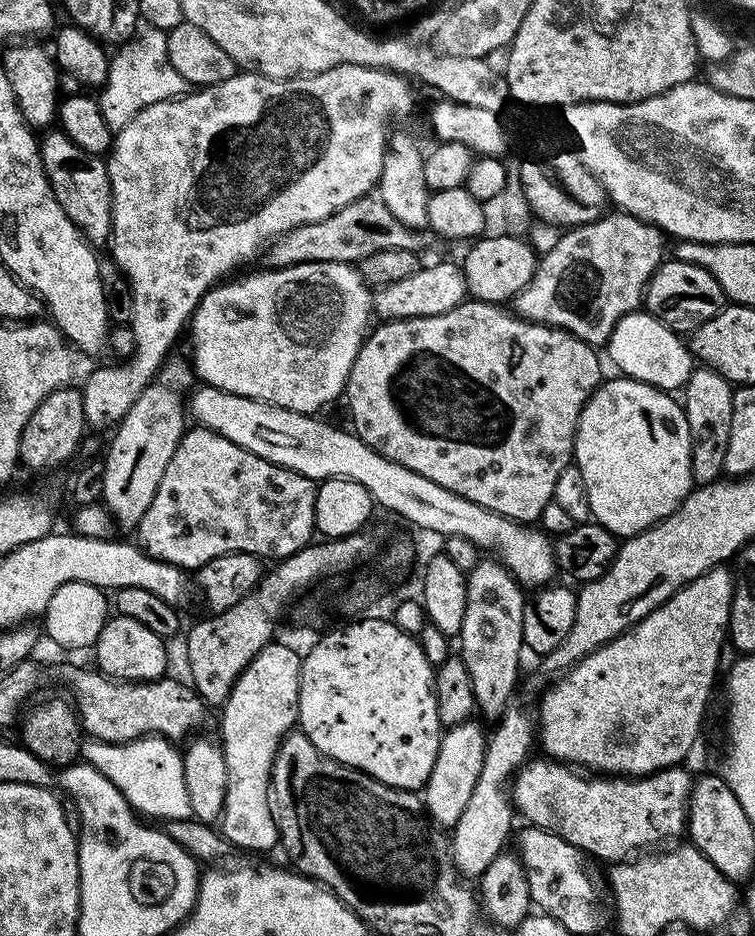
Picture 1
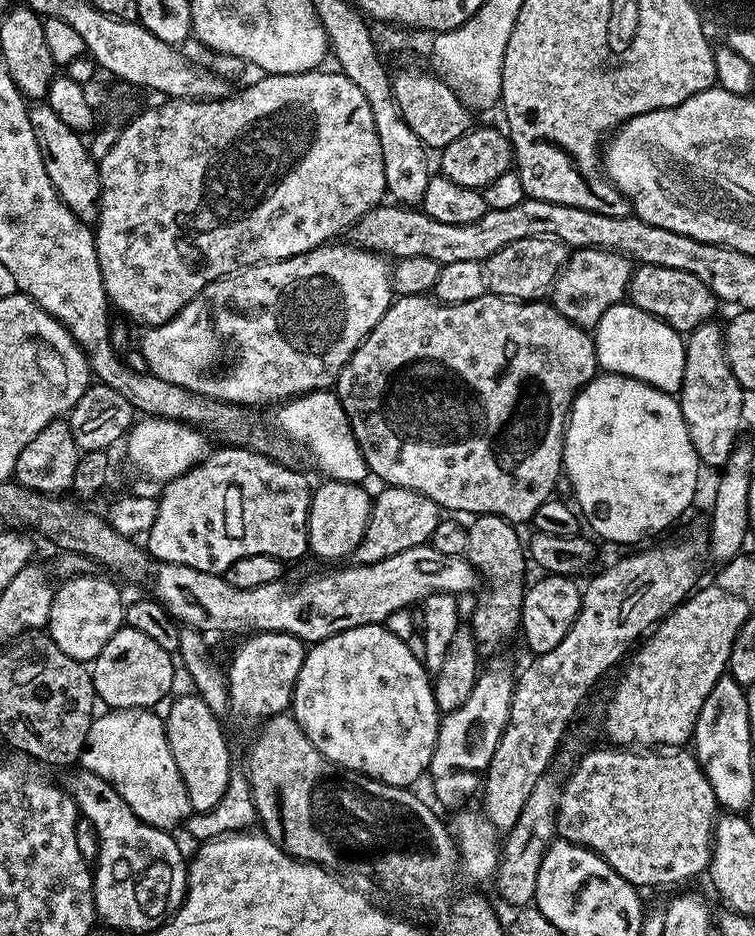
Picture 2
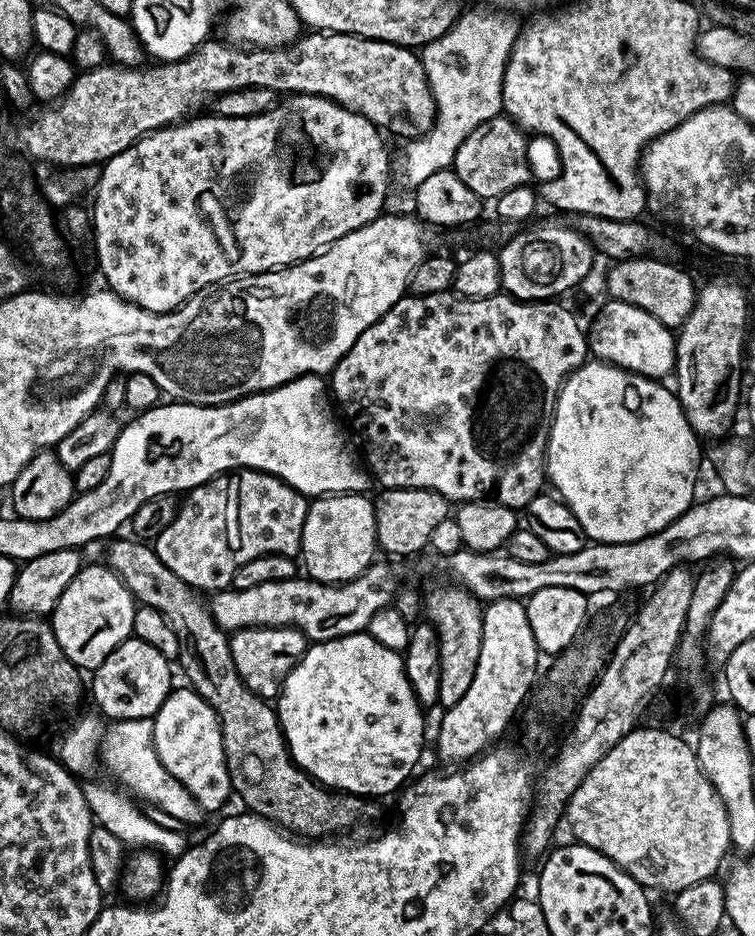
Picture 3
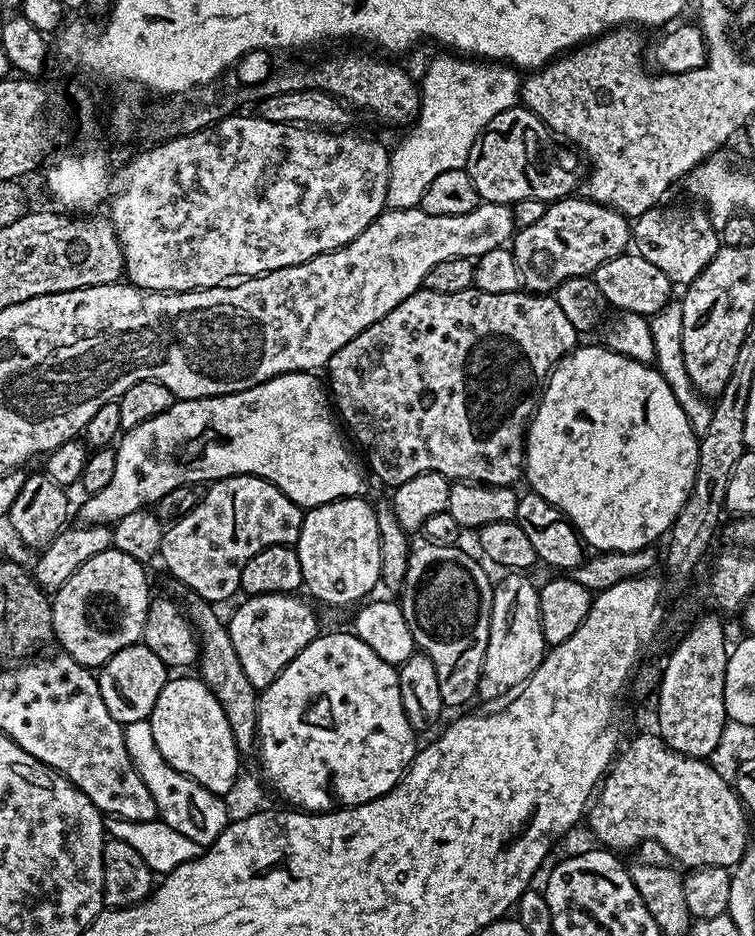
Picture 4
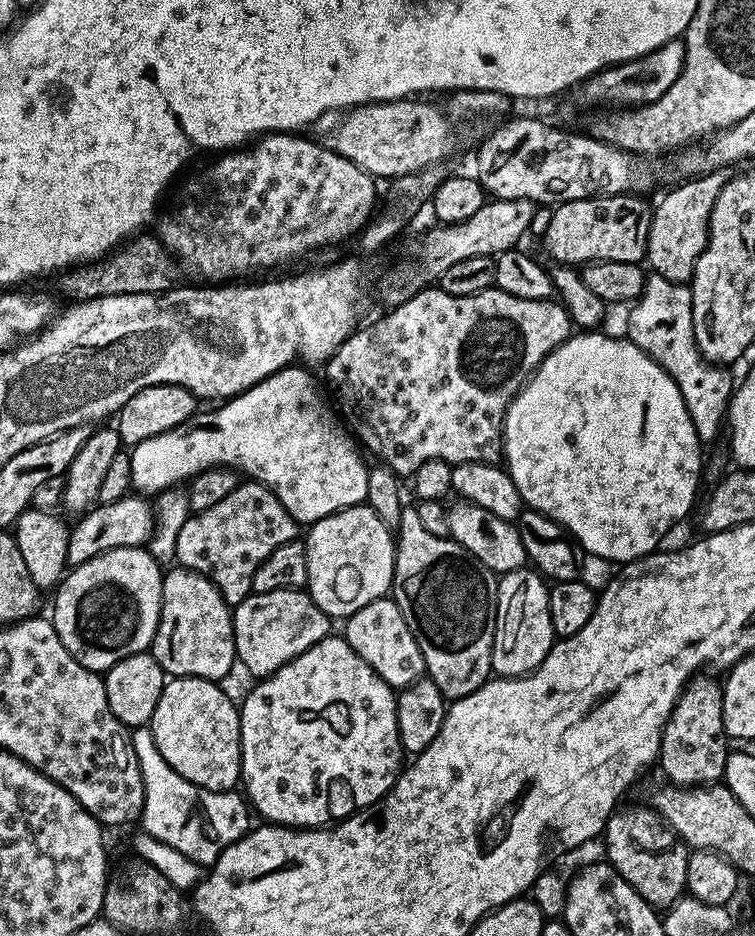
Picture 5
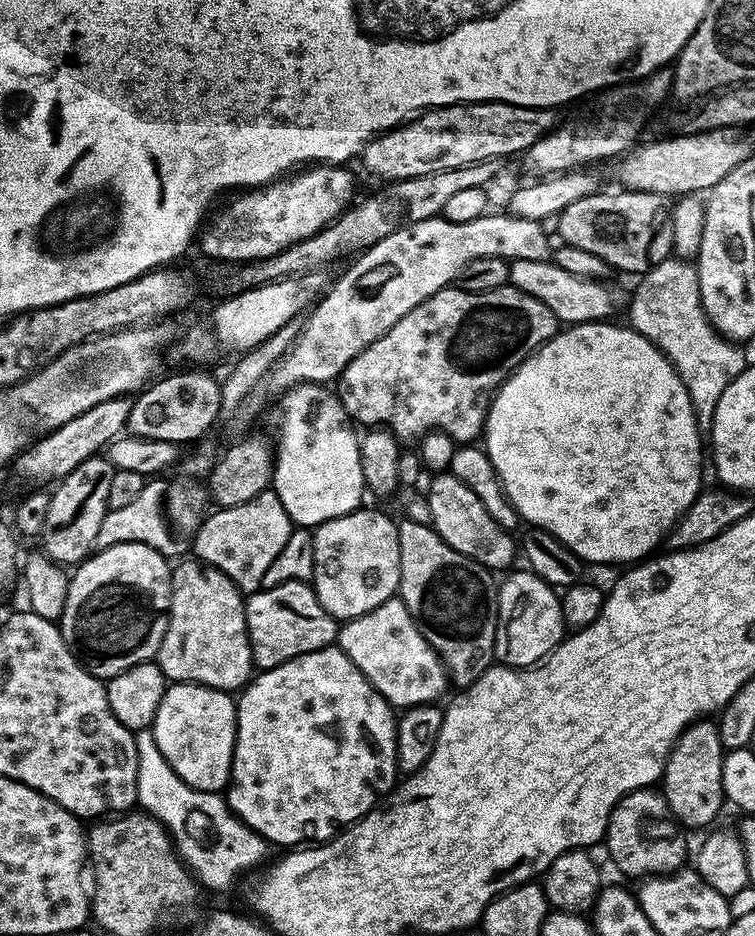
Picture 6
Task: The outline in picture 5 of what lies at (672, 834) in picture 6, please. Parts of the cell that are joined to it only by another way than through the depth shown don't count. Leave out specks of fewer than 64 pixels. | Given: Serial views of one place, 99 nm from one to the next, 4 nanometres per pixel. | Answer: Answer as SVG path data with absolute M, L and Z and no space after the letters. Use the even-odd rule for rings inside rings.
M632 804L629 808L620 806L612 813L602 833L604 852L608 855L605 857L612 869L651 908L667 910L674 901L685 895L690 849L655 808L644 804Z

